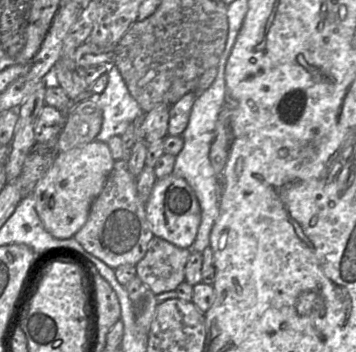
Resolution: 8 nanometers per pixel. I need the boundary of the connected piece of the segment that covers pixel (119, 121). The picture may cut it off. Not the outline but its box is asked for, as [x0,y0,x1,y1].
[96,65,146,143]

